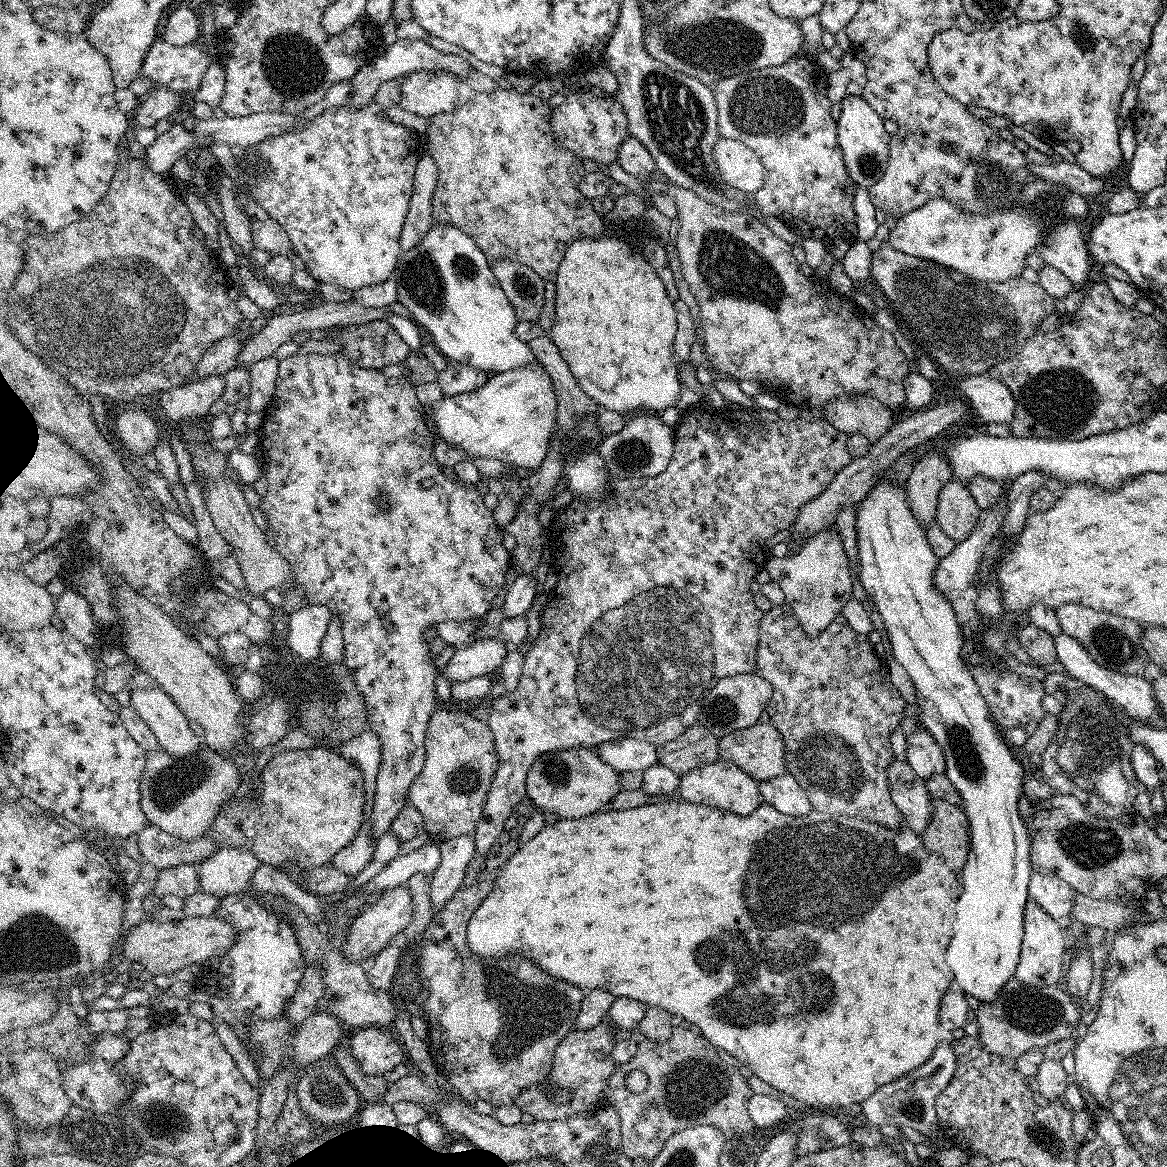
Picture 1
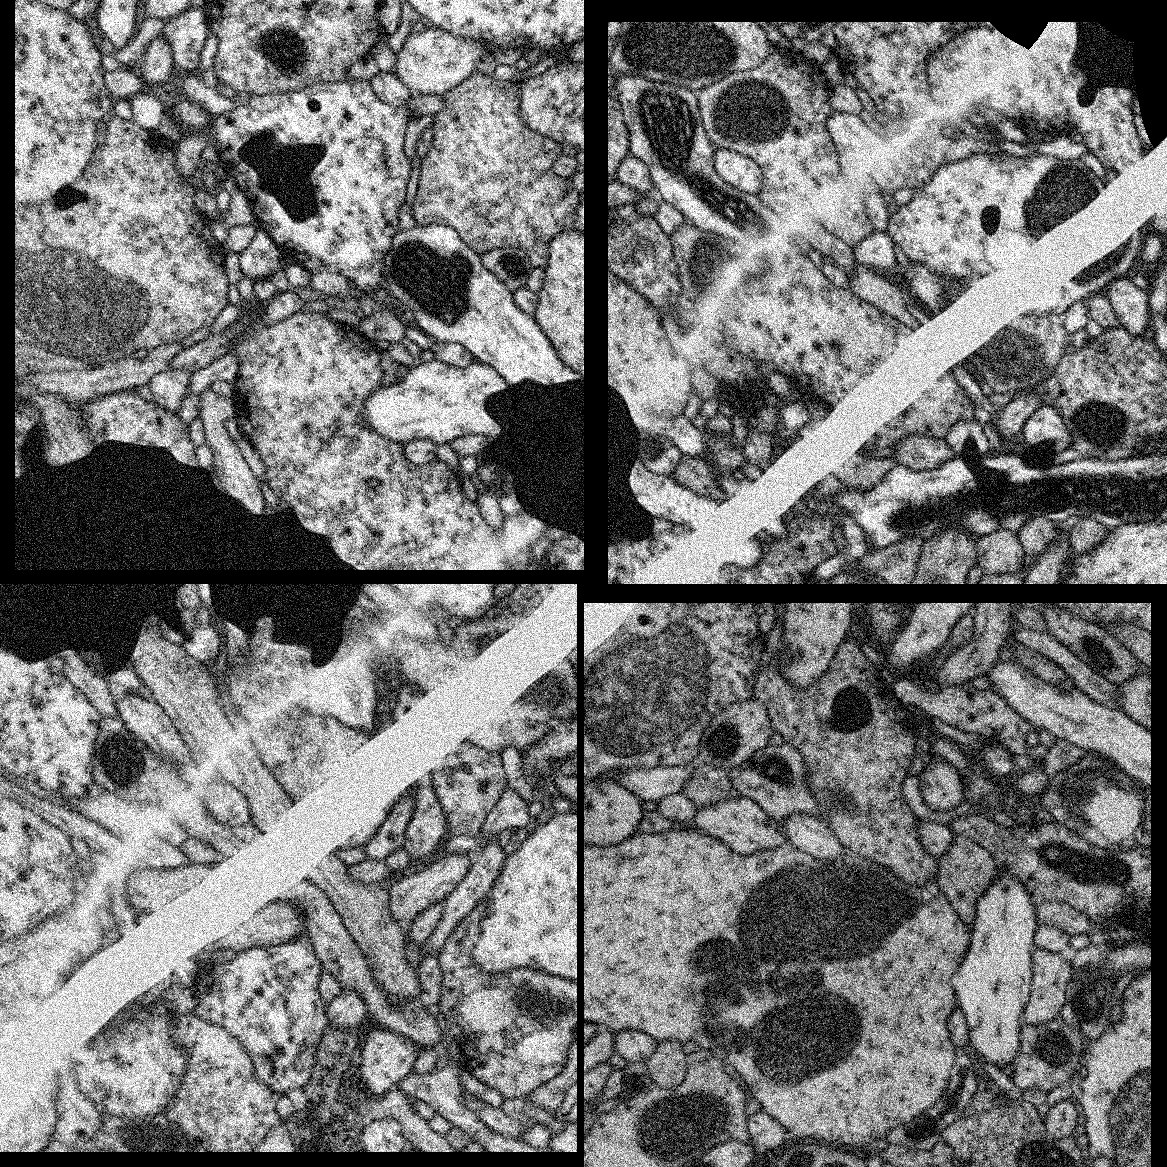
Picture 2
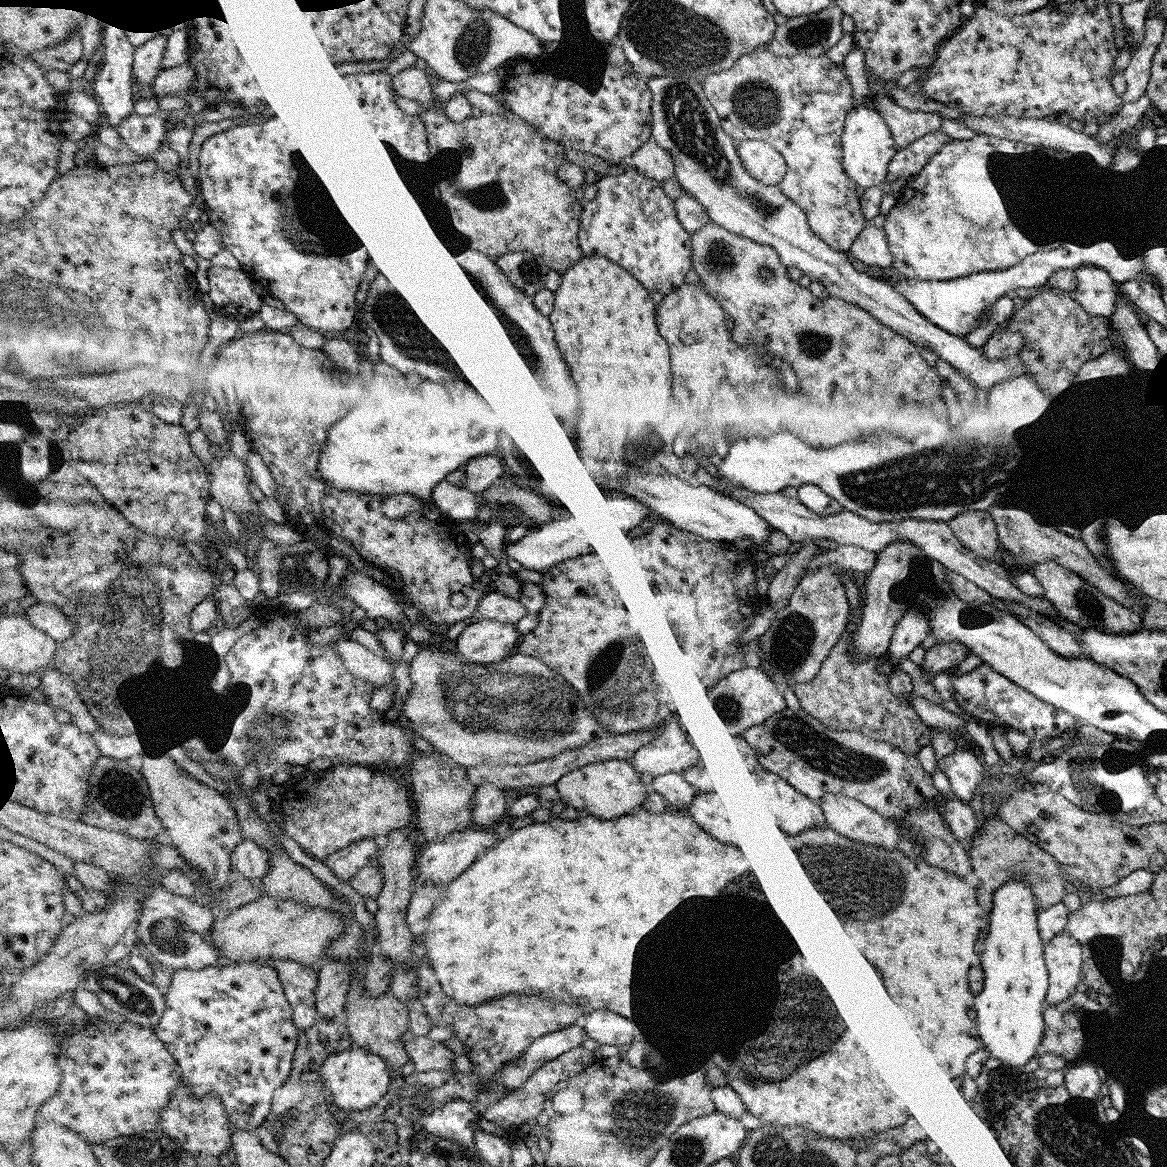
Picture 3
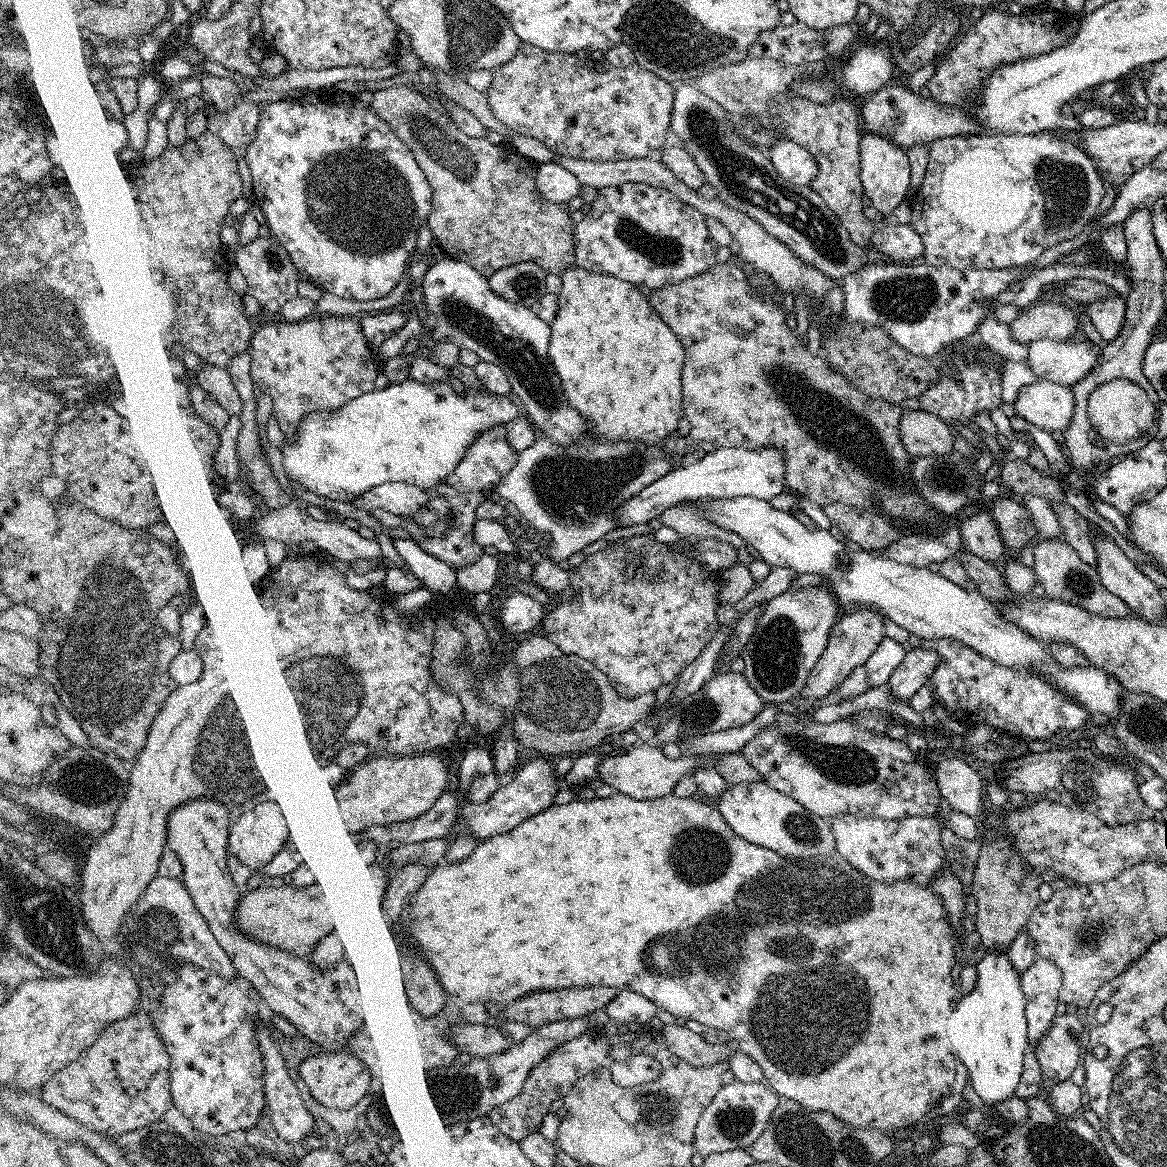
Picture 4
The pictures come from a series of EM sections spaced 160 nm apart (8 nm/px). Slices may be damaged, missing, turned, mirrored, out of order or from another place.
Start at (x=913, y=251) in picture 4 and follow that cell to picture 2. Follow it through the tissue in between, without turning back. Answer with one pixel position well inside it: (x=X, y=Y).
(x=879, y=252)

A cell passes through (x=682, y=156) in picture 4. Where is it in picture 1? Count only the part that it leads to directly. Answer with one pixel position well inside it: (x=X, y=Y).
(x=636, y=159)

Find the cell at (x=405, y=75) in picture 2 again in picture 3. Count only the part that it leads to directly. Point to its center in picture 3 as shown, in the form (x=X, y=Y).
(x=455, y=41)

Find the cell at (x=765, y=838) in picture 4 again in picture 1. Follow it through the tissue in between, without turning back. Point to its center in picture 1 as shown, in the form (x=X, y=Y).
(x=723, y=785)

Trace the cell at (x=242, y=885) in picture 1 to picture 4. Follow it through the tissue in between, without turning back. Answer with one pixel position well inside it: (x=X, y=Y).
(x=262, y=833)

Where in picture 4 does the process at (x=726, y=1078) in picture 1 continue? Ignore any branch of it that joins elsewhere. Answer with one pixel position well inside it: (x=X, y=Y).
(x=642, y=1131)

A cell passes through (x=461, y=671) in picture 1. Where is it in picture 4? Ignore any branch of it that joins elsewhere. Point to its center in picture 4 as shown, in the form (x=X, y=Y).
(x=521, y=613)

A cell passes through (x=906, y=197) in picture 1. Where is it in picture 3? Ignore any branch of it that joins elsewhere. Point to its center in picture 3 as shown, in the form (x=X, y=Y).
(x=901, y=13)

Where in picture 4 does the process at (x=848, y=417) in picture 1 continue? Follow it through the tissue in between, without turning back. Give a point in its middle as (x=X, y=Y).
(x=923, y=435)

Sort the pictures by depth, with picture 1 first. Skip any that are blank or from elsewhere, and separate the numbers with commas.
1, 2, 3, 4

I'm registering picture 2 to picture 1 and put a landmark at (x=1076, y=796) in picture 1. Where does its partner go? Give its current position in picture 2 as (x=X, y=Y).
(x=1080, y=820)

